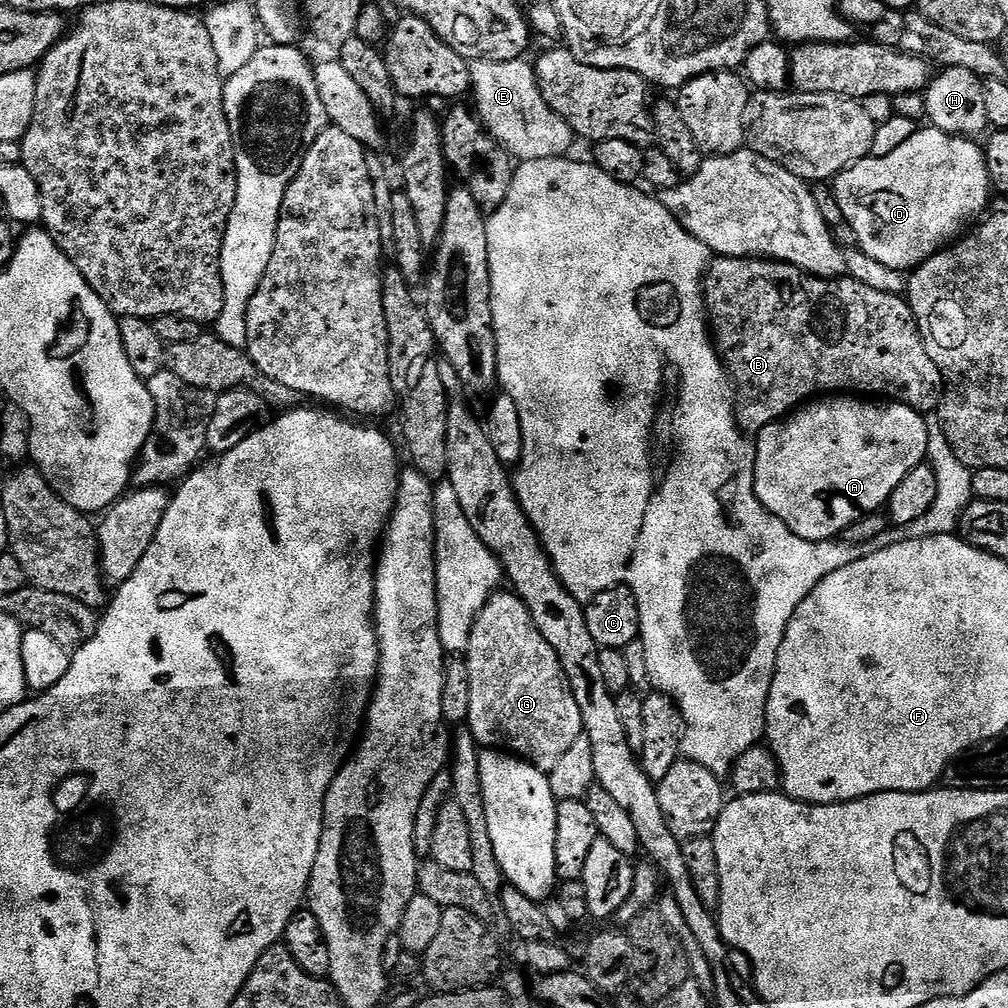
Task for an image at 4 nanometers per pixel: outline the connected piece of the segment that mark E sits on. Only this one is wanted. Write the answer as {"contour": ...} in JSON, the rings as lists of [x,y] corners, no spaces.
{"contour":[[[521,58],[519,60],[507,60],[506,62],[494,62],[493,60],[482,60],[471,65],[472,69],[472,90],[471,95],[476,96],[476,104],[474,103],[475,111],[478,113],[481,124],[488,129],[489,134],[491,134],[499,144],[508,151],[509,156],[515,158],[517,161],[523,162],[525,160],[559,160],[561,158],[567,157],[568,152],[572,148],[572,140],[574,141],[574,133],[572,127],[564,121],[564,119],[558,115],[557,112],[551,108],[546,102],[546,98],[542,96],[542,90],[538,86],[536,81],[536,70],[531,63],[527,64],[527,59]]]}

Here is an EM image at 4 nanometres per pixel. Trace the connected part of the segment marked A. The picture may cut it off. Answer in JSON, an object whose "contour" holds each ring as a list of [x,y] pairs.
{"contour":[[[832,394],[827,398],[813,399],[783,420],[763,428],[754,443],[756,497],[767,512],[786,522],[798,538],[807,540],[839,537],[866,514],[879,513],[887,505],[890,494],[894,494],[894,486],[898,486],[910,470],[925,463],[928,455],[926,419],[921,413],[905,404],[876,403],[852,394]]]}

